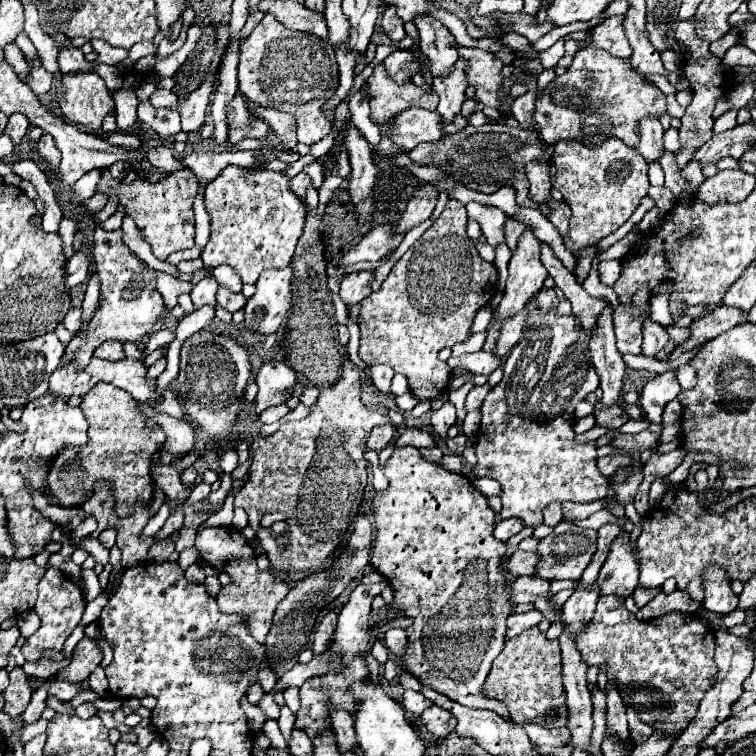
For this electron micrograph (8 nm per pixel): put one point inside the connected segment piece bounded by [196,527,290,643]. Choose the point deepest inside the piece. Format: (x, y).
(253, 593)

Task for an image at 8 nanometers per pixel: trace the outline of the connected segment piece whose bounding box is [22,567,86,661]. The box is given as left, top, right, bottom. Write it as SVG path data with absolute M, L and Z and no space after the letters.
M48 567L46 575L42 577L42 581L38 585L38 601L34 607L34 611L38 613L42 623L40 623L40 629L34 635L30 635L26 639L26 643L22 645L22 653L24 653L26 661L40 661L44 657L44 651L48 651L48 649L62 653L64 641L70 637L70 633L80 623L84 609L86 609L86 601L84 601L82 589L78 585L70 583L60 569Z

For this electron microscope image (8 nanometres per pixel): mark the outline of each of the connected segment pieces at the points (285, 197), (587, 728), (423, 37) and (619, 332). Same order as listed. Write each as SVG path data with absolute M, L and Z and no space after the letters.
M228 165L206 187L206 211L210 213L212 235L204 247L206 267L230 265L244 283L256 283L264 269L286 267L304 229L306 205L290 191L290 177L264 169L248 171Z
M562 623L564 631L558 637L560 649L562 649L562 675L564 675L564 687L566 687L566 703L568 703L568 729L572 733L572 745L580 747L582 751L590 753L590 737L592 737L592 695L586 687L586 663L582 663L582 655L578 655L578 647L570 635L566 635L566 625Z
M418 17L414 23L420 31L420 49L428 59L432 77L446 77L458 59L458 51L452 47L452 33L434 17Z
M638 291L634 295L632 305L620 305L614 311L614 331L616 331L616 347L620 353L642 355L642 321L644 309L648 305L648 293Z

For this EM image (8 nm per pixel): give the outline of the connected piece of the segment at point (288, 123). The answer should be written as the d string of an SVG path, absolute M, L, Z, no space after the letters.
M254 105L254 115L264 119L284 143L290 143L290 151L296 151L298 141L296 141L296 119L294 119L294 115L282 113L282 111L276 111L270 107L260 107L260 105Z

